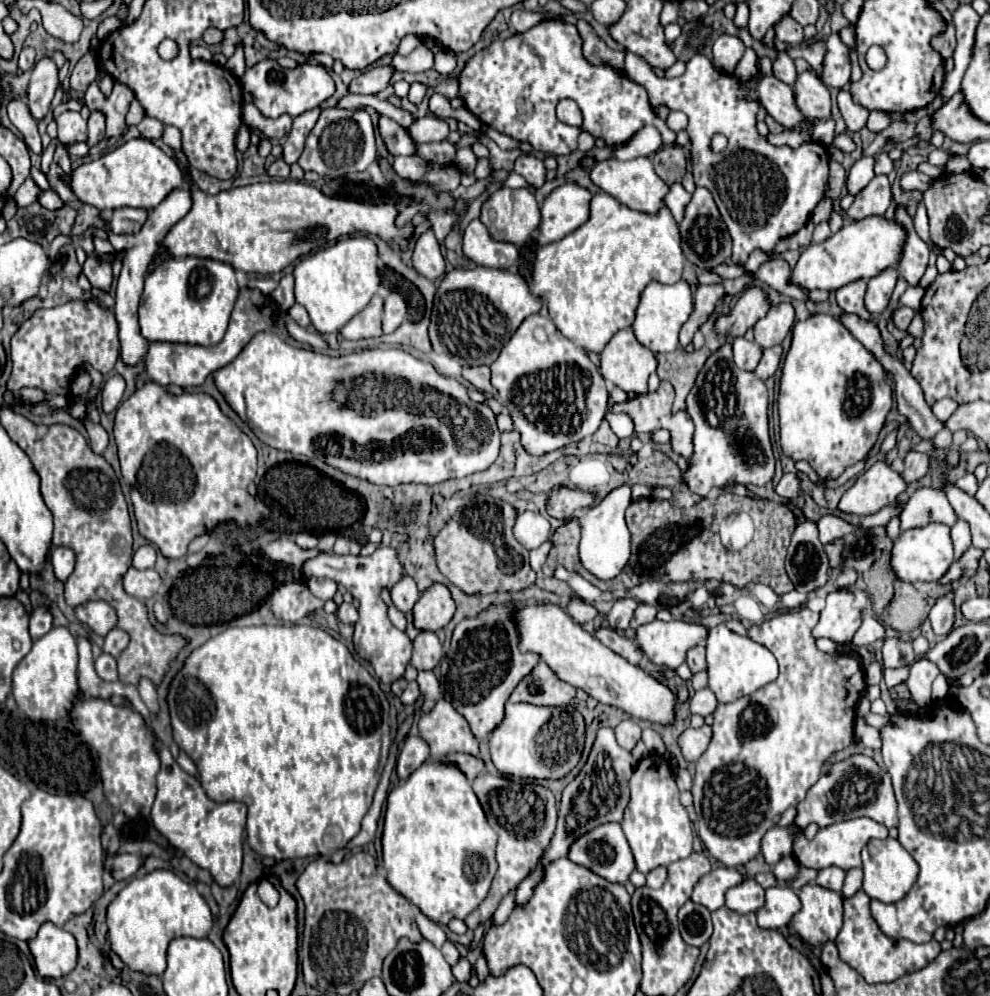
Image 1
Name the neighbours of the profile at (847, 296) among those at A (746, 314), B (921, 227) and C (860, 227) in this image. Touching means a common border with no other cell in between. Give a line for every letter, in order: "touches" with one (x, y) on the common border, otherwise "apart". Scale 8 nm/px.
A: apart
B: apart
C: touches (851, 281)

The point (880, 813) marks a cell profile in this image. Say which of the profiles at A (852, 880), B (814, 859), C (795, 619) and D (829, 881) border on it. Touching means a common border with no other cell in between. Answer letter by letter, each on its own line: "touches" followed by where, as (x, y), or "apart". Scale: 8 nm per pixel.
A: apart
B: touches (856, 818)
C: touches (810, 788)
D: apart

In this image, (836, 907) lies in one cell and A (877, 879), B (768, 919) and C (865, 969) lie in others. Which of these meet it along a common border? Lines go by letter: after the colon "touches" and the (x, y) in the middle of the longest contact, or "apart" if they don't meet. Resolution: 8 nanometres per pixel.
A: apart
B: touches (799, 909)
C: touches (842, 918)

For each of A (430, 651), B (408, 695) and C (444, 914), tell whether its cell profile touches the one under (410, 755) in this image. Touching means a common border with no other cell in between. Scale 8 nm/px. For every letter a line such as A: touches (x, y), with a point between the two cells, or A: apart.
A: apart
B: apart
C: touches (413, 771)

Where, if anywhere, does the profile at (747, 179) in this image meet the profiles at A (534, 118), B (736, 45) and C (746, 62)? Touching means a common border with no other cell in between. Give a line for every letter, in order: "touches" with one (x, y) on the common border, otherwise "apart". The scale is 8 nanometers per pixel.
A: touches (640, 85)
B: touches (720, 70)
C: touches (737, 76)

